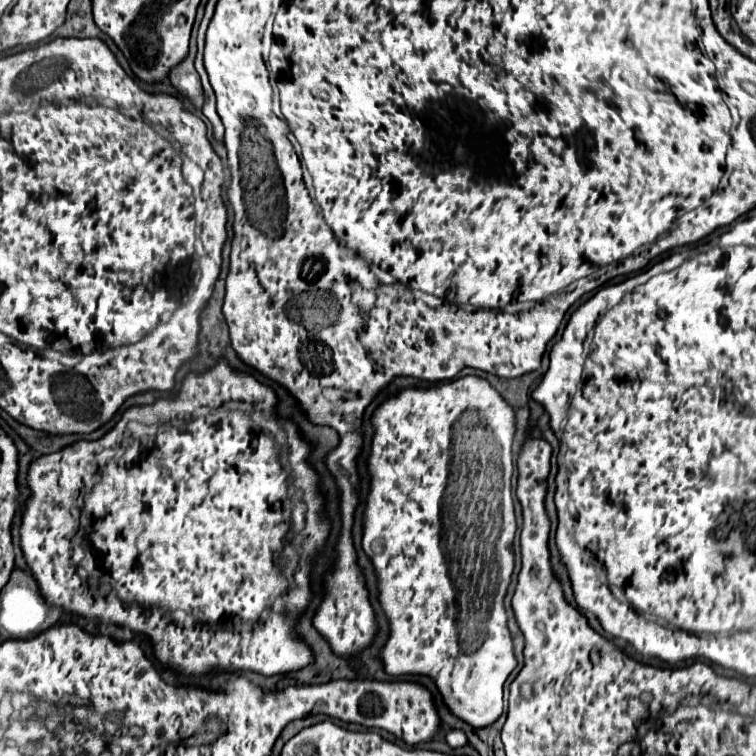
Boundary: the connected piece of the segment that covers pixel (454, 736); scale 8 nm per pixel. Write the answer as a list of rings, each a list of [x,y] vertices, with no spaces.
[[[450,730],[445,736],[446,742],[451,748],[460,748],[467,744],[467,736],[461,730]]]

